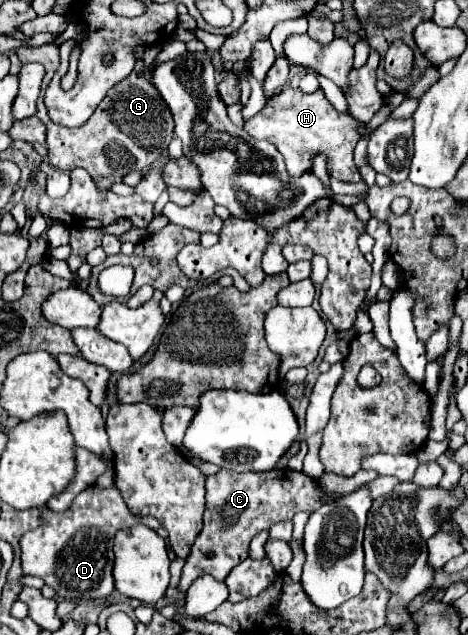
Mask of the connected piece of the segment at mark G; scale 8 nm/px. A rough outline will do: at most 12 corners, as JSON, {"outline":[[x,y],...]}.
{"outline":[[139,56],[79,128],[47,126],[49,164],[101,192],[147,170],[175,128]]}

